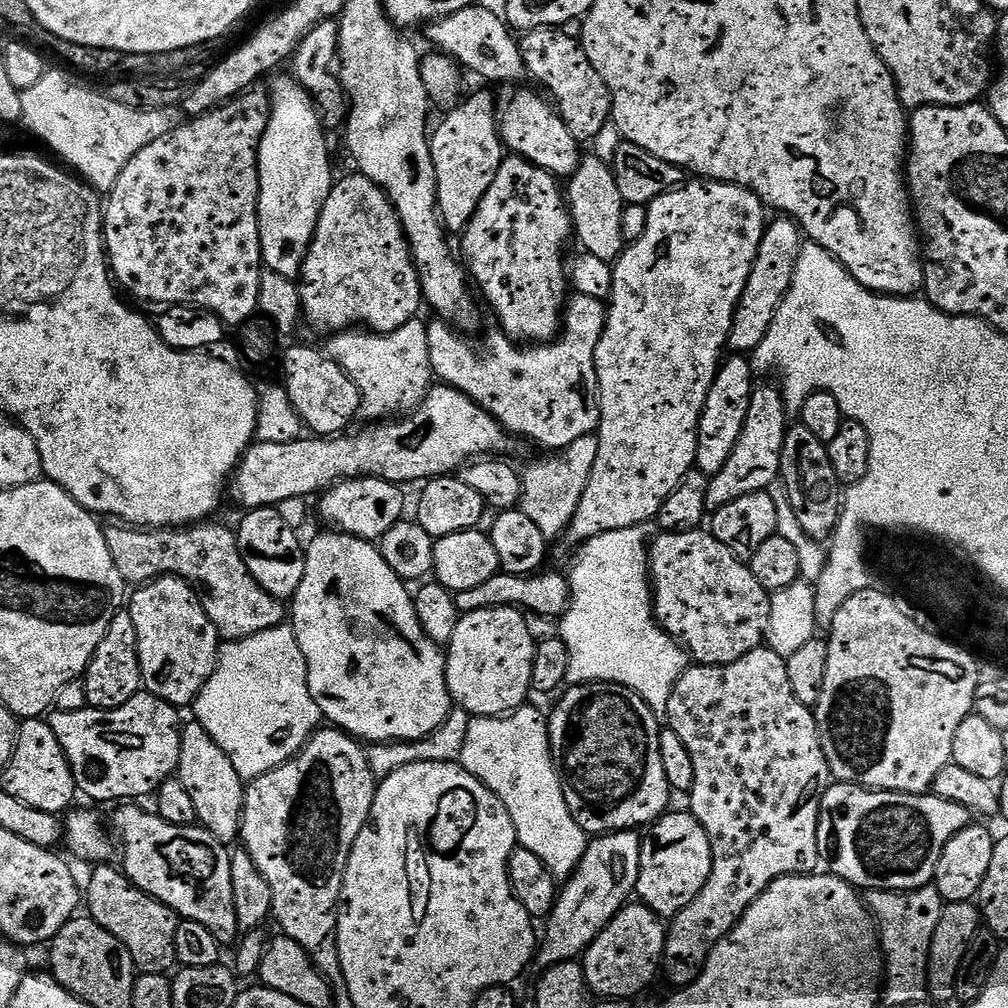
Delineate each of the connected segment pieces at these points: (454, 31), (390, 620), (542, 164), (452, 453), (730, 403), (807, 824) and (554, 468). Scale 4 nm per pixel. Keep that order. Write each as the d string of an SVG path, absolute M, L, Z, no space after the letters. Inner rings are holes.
M473 2L469 8L431 21L426 31L429 40L439 47L437 49L452 57L461 67L470 68L482 79L496 82L498 86L516 84L526 74L519 41L513 29L506 23L505 17L499 11L496 12L491 12L488 8L479 8L479 3Z
M324 530L321 536L316 536L306 548L306 574L302 574L302 586L298 586L296 595L290 601L290 627L296 631L298 646L302 646L302 654L306 658L308 667L308 689L318 702L318 710L321 717L329 725L335 726L339 731L348 733L349 736L372 744L390 744L393 742L403 742L405 740L421 740L426 738L451 713L454 707L452 695L448 693L448 683L446 682L446 652L441 645L435 644L426 634L422 622L416 613L416 602L413 593L408 592L409 585L401 580L390 566L382 558L379 547L375 543L359 540L356 536L351 536L345 532L335 530Z
M504 86L498 92L498 100L502 105L498 116L500 139L505 149L557 178L572 176L582 159L581 145L570 134L570 130L566 130L559 112L535 87L522 87Z
M433 386L428 389L424 401L403 418L387 422L372 422L353 436L341 434L331 438L301 438L292 442L256 442L240 457L236 471L230 477L230 496L241 504L241 509L274 508L286 499L312 498L321 490L327 490L341 480L356 480L360 476L377 476L392 484L407 486L415 480L427 482L437 476L447 476L463 469L481 454L504 454L508 448L509 433L504 431L486 410L482 410L466 394L457 388Z
M744 354L729 355L716 371L710 394L706 398L706 406L702 410L696 447L695 467L708 477L718 474L718 470L726 466L730 454L734 454L734 446L738 446L738 434L742 434L742 426L746 426L746 410L750 410L754 387L752 376L754 377L752 361Z
M761 646L750 650L738 662L729 664L702 664L699 666L689 666L684 669L684 673L678 678L674 690L670 694L668 703L667 727L682 738L682 743L686 750L690 750L690 759L694 761L694 786L690 793L692 805L690 811L696 817L698 823L704 827L706 834L710 838L710 850L712 851L712 869L710 878L706 878L706 886L686 906L677 914L671 917L670 923L666 928L664 937L664 959L662 961L663 975L668 975L668 980L672 986L683 986L693 984L700 977L704 970L704 963L710 958L714 946L723 938L732 933L732 927L740 921L758 897L764 893L769 886L778 878L783 876L802 876L812 874L816 868L822 864L822 857L818 850L818 818L820 817L820 800L824 796L829 784L833 783L832 771L828 769L826 754L822 754L820 745L820 735L816 732L816 717L813 709L807 708L798 698L794 698L794 690L790 690L790 674L788 673L787 659L780 657L769 646Z
M581 442L563 449L562 454L549 456L552 456L549 460L523 469L524 485L518 507L526 514L526 518L537 524L547 540L556 542L559 536L561 539L567 533L574 510L578 510L578 502L582 502L582 490L586 490L586 482L590 482L590 470L594 470L594 458L598 458L598 446L594 442Z

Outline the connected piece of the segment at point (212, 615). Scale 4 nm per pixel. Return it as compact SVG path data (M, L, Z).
M201 522L183 528L137 528L135 526L116 526L120 528L104 528L106 546L110 546L110 558L114 558L114 566L118 566L118 574L122 574L125 585L143 586L161 576L179 576L196 589L200 601L204 603L206 614L218 630L221 641L245 640L254 634L262 634L262 630L281 627L286 620L286 604L276 600L258 582L254 582L254 574L246 570L246 562L240 553L235 531L224 524Z

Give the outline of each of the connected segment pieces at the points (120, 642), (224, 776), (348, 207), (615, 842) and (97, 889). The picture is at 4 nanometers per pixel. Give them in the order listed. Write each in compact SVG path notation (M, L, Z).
M121 610L114 622L110 622L110 630L106 630L102 642L98 642L98 650L94 650L82 679L90 708L117 708L141 692L144 679L138 658L138 629L128 611Z
M189 722L183 725L180 733L178 779L182 786L186 786L194 802L199 827L214 834L214 838L218 838L218 842L225 846L231 845L231 840L235 841L240 834L246 781L238 774L238 770L234 770L230 758L222 754L222 746L218 746L218 742L214 742L214 738L206 734L201 724Z
M353 174L353 176L344 176L341 180L339 177L339 179L333 183L330 194L322 206L322 214L318 218L318 226L314 230L314 238L310 242L310 250L304 259L304 265L300 271L298 287L300 290L300 306L303 319L306 321L306 324L308 320L310 327L317 328L318 331L324 332L323 334L346 332L355 329L357 326L363 326L365 329L383 334L398 330L421 315L419 313L420 304L422 308L420 279L416 273L416 264L412 261L412 249L408 247L408 239L404 237L404 227L400 225L398 214L394 210L392 203L389 202L388 196L377 184L370 182L370 178Z
M636 830L600 834L589 843L576 871L563 881L556 905L547 917L546 930L534 956L539 971L583 955L621 908L633 899L640 873L641 843L641 833Z
M100 862L93 867L96 869L88 880L88 888L86 884L87 915L96 920L98 926L114 934L114 938L118 938L126 950L130 950L130 958L141 973L149 972L159 976L171 973L178 964L176 931L181 917L155 896L147 896L143 890L134 887L119 867L111 868L112 866L111 863Z

